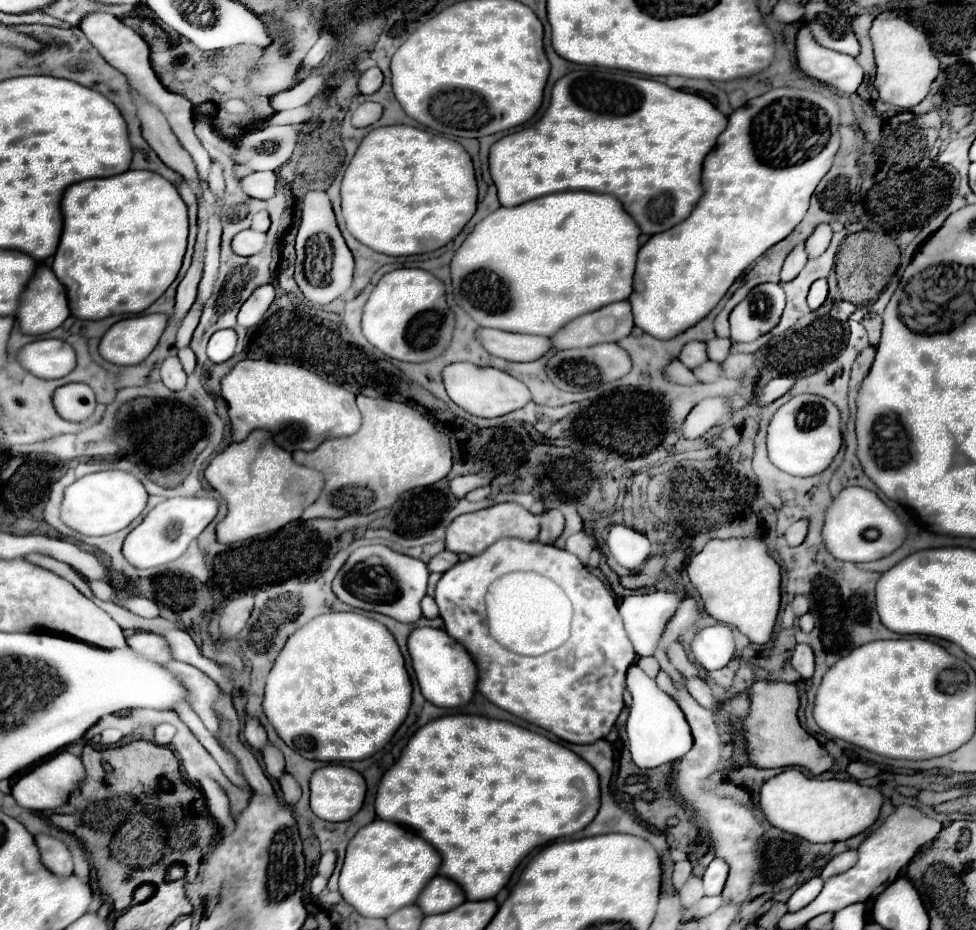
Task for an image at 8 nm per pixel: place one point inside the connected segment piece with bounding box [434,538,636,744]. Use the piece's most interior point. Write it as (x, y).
(575, 691)

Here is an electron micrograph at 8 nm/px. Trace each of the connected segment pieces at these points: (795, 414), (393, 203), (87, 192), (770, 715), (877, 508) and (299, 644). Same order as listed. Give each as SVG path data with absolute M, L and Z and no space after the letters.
M800 394L776 410L766 434L770 462L790 476L814 476L830 466L842 446L838 408L814 394Z
M384 126L370 130L360 142L344 172L340 198L346 228L356 240L388 256L410 256L450 242L476 212L478 188L472 160L458 142L414 126Z
M128 170L110 178L76 182L64 192L60 206L64 228L52 270L66 286L72 316L80 320L100 320L110 314L140 314L174 282L182 266L180 254L186 252L188 214L176 188L160 174Z
M754 682L748 690L750 710L742 720L742 730L746 738L746 754L756 768L786 768L800 766L810 774L818 776L832 766L832 756L800 726L798 722L798 690L794 684L786 682Z
M848 486L826 508L822 540L826 550L838 560L872 562L894 552L904 542L904 538L906 528L900 518L874 492L866 488Z
M356 612L320 614L296 630L280 650L266 678L264 714L282 742L310 760L354 762L382 750L404 722L412 686L394 636L380 622Z

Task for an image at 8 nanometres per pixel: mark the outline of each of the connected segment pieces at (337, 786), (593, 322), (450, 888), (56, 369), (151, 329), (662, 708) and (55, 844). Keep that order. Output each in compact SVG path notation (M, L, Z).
M326 764L312 772L310 778L310 808L312 812L328 822L344 822L350 820L362 806L366 794L366 782L360 772L342 766L342 764Z
M614 302L568 322L550 338L550 342L556 350L588 348L602 342L618 342L632 332L632 326L630 304Z
M434 876L418 896L416 904L424 914L440 914L460 906L464 900L464 892L456 882L444 876Z
M34 340L20 348L16 360L24 370L40 378L62 378L76 366L76 352L64 340Z
M144 314L116 322L100 340L98 352L106 362L118 366L140 364L158 344L168 318L164 314Z
M652 679L650 690L654 690L650 692L654 696L648 696L648 700L656 702L656 706L638 706L638 700L632 700L630 716L626 722L630 750L636 752L636 766L640 768L656 768L668 762L676 762L692 748L690 726L684 714L680 712L680 706L672 698L668 698L662 690L658 690L655 679Z
M40 834L40 836L36 836L36 844L40 848L40 856L42 856L44 866L52 874L62 876L62 878L74 874L74 864L72 864L70 850L66 848L66 844L62 840Z

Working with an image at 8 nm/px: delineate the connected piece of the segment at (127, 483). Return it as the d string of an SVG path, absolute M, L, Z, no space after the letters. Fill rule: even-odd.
M122 470L94 472L76 480L64 490L60 518L68 528L84 536L106 536L126 528L136 516L140 516L146 506L146 500L148 492L134 474Z

